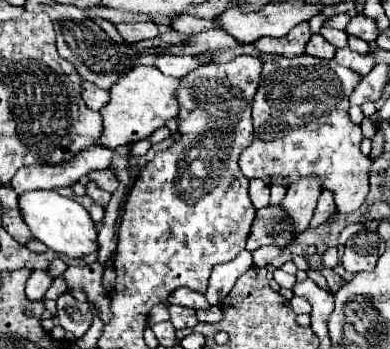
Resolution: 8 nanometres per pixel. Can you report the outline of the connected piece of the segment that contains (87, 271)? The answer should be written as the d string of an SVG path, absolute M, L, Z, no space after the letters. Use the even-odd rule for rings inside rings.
M94 262L90 266L70 266L62 276L68 282L68 288L82 288L90 302L98 308L102 322L108 324L112 320L112 310L110 310L110 298L108 292L102 286L102 272L104 266L100 262Z

